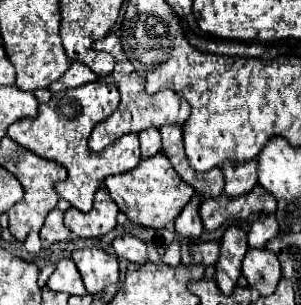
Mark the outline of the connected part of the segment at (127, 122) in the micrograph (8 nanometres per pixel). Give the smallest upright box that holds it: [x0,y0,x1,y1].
[89,35,191,151]

